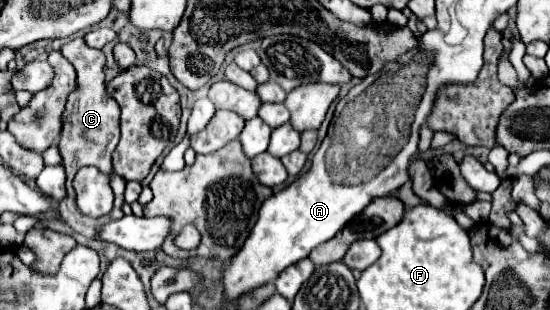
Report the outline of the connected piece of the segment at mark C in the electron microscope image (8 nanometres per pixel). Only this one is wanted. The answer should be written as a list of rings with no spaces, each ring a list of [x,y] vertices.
[[[82,37],[72,39],[70,43],[62,45],[62,55],[74,65],[76,69],[76,89],[70,93],[66,101],[66,109],[62,113],[62,135],[60,135],[60,155],[66,169],[66,197],[60,203],[60,215],[62,219],[76,231],[76,233],[92,233],[94,225],[100,225],[100,221],[110,221],[116,217],[122,217],[122,203],[124,203],[124,187],[126,181],[122,177],[112,177],[112,191],[114,191],[114,209],[108,213],[108,219],[90,219],[84,215],[76,205],[76,195],[72,189],[72,179],[80,167],[98,167],[102,173],[112,173],[110,157],[120,141],[120,107],[118,103],[108,95],[106,91],[106,55],[102,49],[88,47]]]

